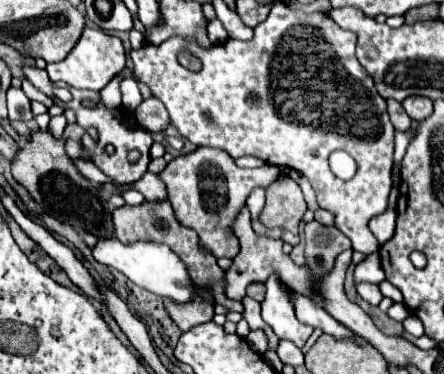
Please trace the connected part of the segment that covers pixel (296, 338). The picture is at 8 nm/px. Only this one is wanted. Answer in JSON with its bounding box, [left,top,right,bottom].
[262,275,314,347]

